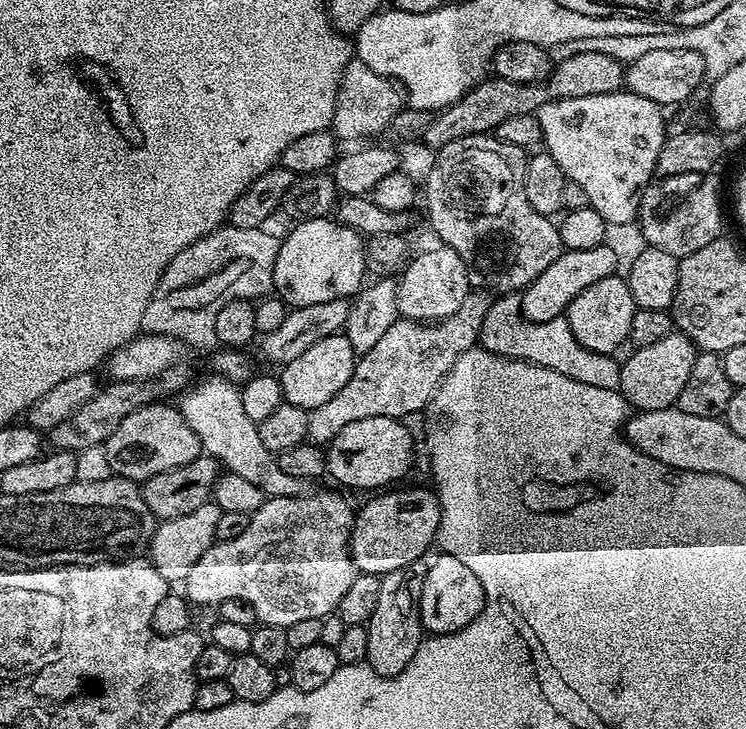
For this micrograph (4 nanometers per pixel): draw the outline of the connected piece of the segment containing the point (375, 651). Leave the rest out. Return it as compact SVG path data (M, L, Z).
M416 560L402 570L380 577L378 603L366 625L366 662L379 676L402 674L402 670L410 666L414 654L418 654L421 640L425 639L424 623L420 620L420 599L427 573L428 564L424 560Z

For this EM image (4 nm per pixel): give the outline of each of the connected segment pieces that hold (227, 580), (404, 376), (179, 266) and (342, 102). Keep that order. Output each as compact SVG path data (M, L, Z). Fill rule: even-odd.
M312 492L302 496L291 496L290 498L282 498L281 496L270 496L265 499L262 506L258 506L258 510L253 512L248 518L248 525L243 534L238 534L238 538L230 538L222 540L210 546L210 550L206 550L206 554L202 554L202 558L198 558L198 563L191 568L190 574L186 574L186 578L182 582L182 592L185 597L193 605L212 604L219 606L222 602L226 602L226 598L238 598L239 600L247 600L250 606L254 606L254 614L257 621L269 624L275 628L289 628L294 626L294 622L303 622L306 618L318 618L324 620L331 617L335 613L338 602L342 602L342 597L346 594L346 586L350 582L354 582L354 578L358 575L356 571L356 563L352 560L352 552L348 549L348 543L352 537L352 522L354 519L354 504L347 500L344 496L339 496L336 492Z
M472 290L462 306L458 306L458 310L444 320L421 322L396 319L374 348L357 359L350 382L346 382L346 386L342 386L330 402L309 411L308 440L327 446L342 426L350 426L350 422L358 422L358 418L409 418L423 408L425 411L450 366L458 362L463 352L477 347L482 318L486 318L486 310L490 310L492 301L493 297L487 291Z
M221 226L198 242L186 246L182 254L174 254L170 266L162 274L146 314L142 329L150 336L171 336L181 345L204 348L213 343L212 320L231 300L257 301L273 291L272 275L276 261L275 243L263 227L233 228Z
M353 59L346 66L340 79L338 98L330 125L337 141L360 140L375 132L384 132L396 114L406 107L406 92L397 81L389 80L382 74L374 74L370 66Z

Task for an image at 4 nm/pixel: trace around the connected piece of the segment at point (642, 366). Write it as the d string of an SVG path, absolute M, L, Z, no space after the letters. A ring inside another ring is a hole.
M673 330L666 334L666 338L661 338L651 346L636 348L628 357L623 357L618 390L627 398L633 409L649 412L671 408L675 405L678 394L682 394L686 386L690 370L694 370L697 355L698 349L690 337L679 330Z

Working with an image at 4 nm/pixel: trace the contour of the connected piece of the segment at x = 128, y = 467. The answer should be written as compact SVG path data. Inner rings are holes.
M171 403L145 404L142 410L134 410L134 414L118 422L118 430L114 430L104 444L112 473L143 482L154 474L186 466L186 462L194 462L194 458L202 454L198 438L194 430L190 430L186 418L182 418L179 407L172 405L171 408L168 404Z

